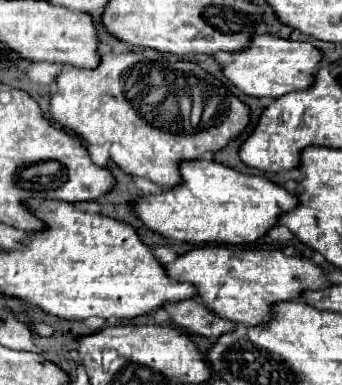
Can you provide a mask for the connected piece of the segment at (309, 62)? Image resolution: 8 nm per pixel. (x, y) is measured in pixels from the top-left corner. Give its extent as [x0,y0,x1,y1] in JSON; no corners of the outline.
[224,35,322,97]

